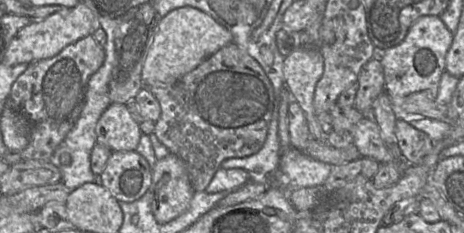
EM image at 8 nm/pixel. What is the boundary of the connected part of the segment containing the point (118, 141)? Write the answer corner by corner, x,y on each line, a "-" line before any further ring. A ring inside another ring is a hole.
112,103
96,124
97,144
112,152
136,150
143,135
126,104

